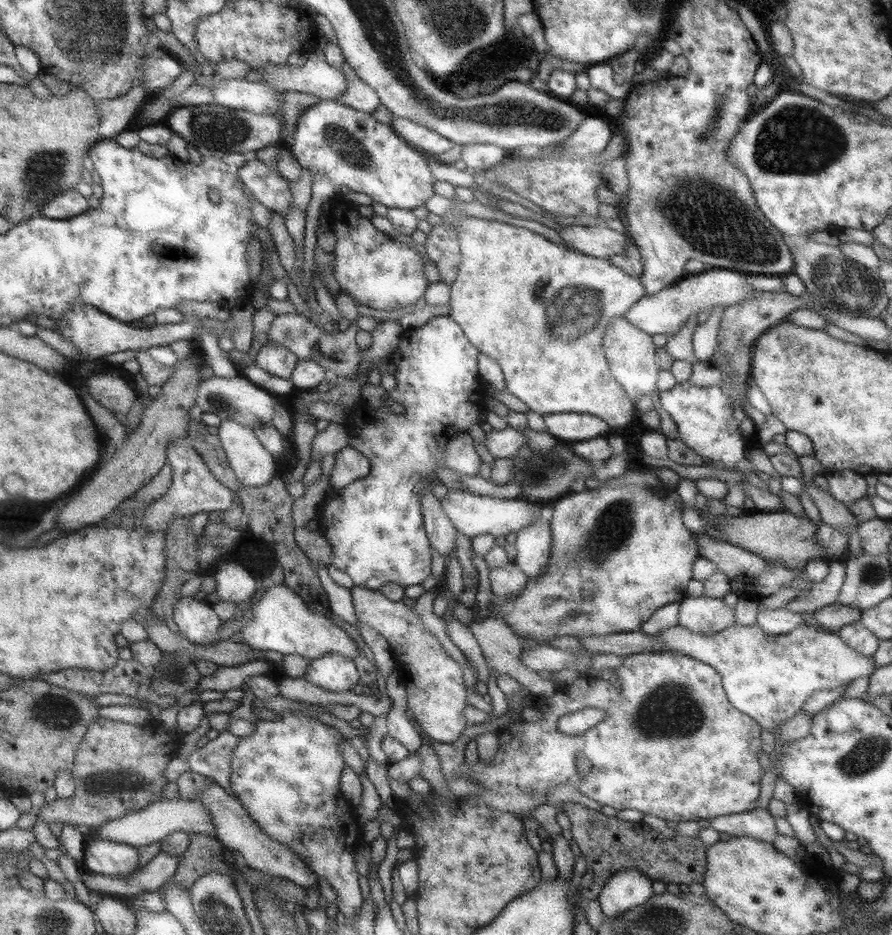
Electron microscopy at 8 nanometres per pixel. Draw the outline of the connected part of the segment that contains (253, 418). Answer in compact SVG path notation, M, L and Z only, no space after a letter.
M241 374L232 379L218 378L214 375L208 380L201 380L194 404L202 409L202 413L211 412L218 415L222 421L234 421L254 430L260 423L273 424L274 411L280 406L280 400L276 398L276 395L257 386Z

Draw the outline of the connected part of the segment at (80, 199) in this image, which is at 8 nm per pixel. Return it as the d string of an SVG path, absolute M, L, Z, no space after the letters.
M70 188L45 202L42 215L54 220L64 220L85 213L89 208L88 199L77 189Z

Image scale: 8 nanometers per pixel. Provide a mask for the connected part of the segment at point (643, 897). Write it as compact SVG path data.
M638 869L618 871L610 877L599 896L602 912L608 918L624 914L645 903L654 894L653 881Z

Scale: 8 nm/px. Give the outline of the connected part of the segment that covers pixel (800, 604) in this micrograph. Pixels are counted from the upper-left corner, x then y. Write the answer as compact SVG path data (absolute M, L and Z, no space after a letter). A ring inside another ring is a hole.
M844 559L830 560L829 571L820 584L814 586L812 591L806 594L798 595L786 605L788 612L802 613L816 611L835 604L839 600L839 592L845 581L845 563Z

